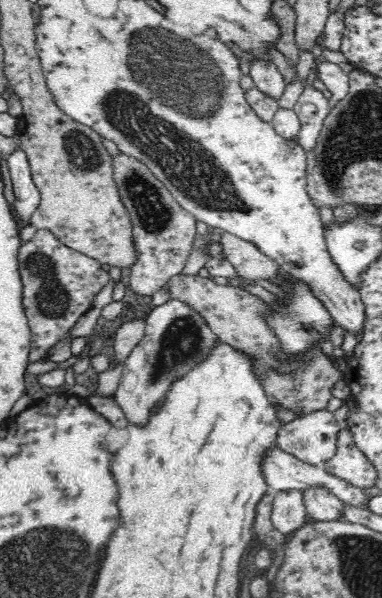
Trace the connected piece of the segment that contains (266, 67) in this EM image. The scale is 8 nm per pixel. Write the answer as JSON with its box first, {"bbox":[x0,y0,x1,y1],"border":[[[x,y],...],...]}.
{"bbox":[249,61,287,101],"border":[[[254,61],[249,76],[253,80],[254,88],[260,90],[264,95],[276,99],[276,101],[281,100],[287,84],[274,63]]]}

